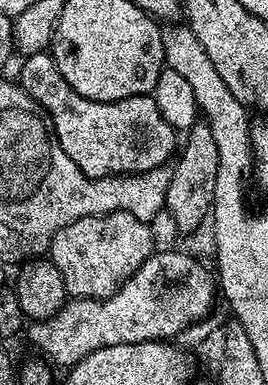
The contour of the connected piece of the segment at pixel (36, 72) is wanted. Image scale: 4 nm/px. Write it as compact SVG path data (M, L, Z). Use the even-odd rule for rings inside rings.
M51 53L30 54L23 61L18 85L43 108L58 144L62 144L62 152L86 176L111 178L114 174L141 174L165 165L167 158L173 157L178 146L177 131L162 120L162 112L158 112L158 104L151 96L139 94L117 102L90 100L66 84L66 76L58 72Z

